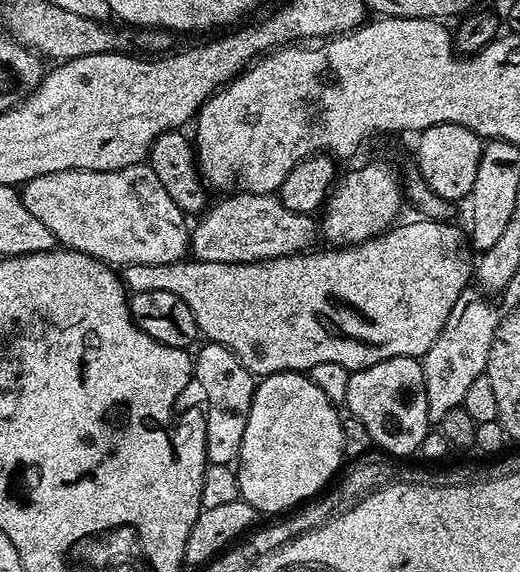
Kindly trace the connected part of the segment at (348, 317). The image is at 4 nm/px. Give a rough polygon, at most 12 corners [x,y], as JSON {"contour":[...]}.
{"contour":[[451,222],[252,263],[136,263],[255,378],[421,359],[472,281]]}

